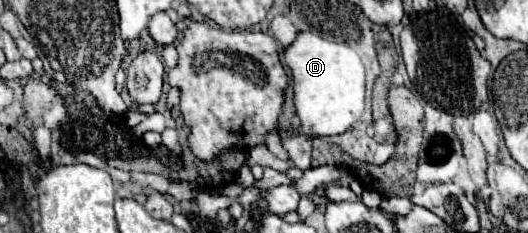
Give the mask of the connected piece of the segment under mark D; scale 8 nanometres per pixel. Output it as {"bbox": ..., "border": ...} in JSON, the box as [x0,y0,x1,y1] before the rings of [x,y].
{"bbox":[284,32,366,138],"border":[[[300,32],[294,44],[286,48],[284,62],[294,76],[294,106],[302,122],[302,134],[310,138],[344,134],[362,118],[366,102],[366,68],[350,46],[324,40],[312,32]]]}

